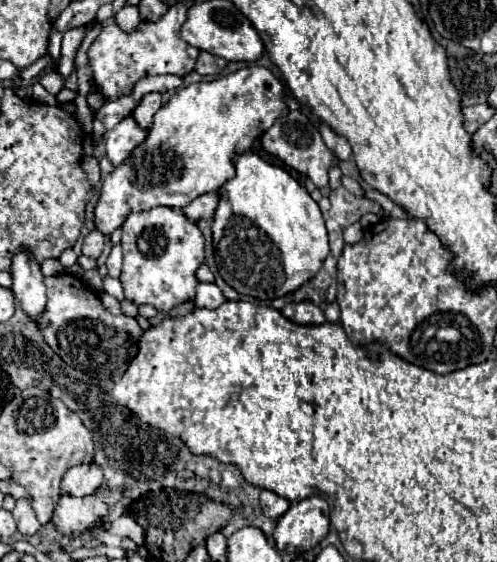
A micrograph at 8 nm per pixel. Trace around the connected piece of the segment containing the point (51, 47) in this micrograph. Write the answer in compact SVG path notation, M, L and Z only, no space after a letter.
M50 32L48 41L48 52L53 60L58 60L61 56L62 34L60 32Z

